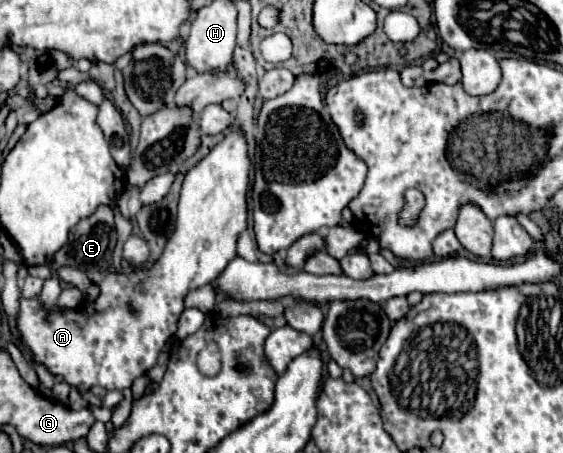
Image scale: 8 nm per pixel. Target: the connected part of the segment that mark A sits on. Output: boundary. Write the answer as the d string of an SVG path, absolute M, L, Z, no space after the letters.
M232 132L188 170L178 200L174 232L152 266L130 274L106 274L98 284L98 298L74 310L46 310L38 298L20 298L16 328L22 344L34 354L34 362L46 366L50 374L62 376L80 392L92 386L124 390L138 376L148 374L166 340L176 334L186 294L214 282L228 262L236 258L236 242L246 230L248 218L248 174L250 160L244 134Z

